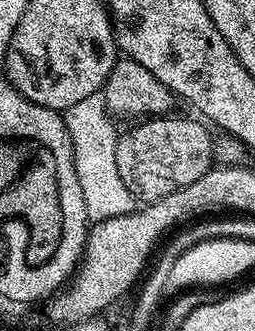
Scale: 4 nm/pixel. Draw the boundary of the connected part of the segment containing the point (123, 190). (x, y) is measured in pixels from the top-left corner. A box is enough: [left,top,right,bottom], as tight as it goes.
[67,128,136,224]

